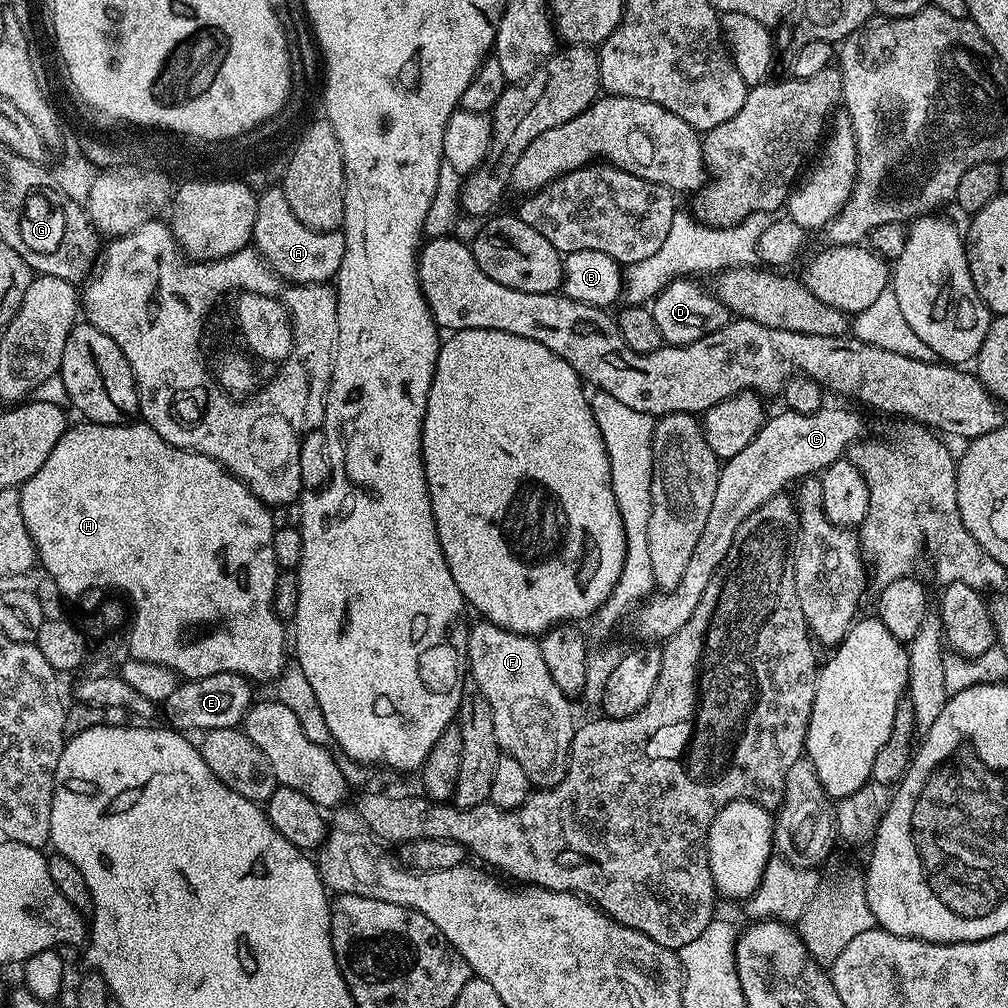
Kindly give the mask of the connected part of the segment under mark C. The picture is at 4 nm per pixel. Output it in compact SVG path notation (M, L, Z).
M825 406L814 414L799 414L798 411L788 409L780 410L780 413L772 415L765 421L758 434L745 446L739 454L734 454L734 458L723 461L720 477L718 478L718 490L714 490L714 502L710 506L710 518L706 518L706 530L702 530L702 538L698 538L698 546L694 546L694 554L690 557L689 564L686 565L686 574L682 582L672 592L657 591L649 595L641 603L634 613L636 620L636 632L644 642L663 642L672 636L686 622L690 622L690 614L694 614L698 602L702 602L702 594L706 594L706 586L710 578L718 570L718 566L726 558L730 546L734 542L734 534L738 534L738 526L758 510L770 498L785 491L788 483L799 482L808 476L816 476L823 473L825 468L830 467L833 462L841 459L845 455L847 448L857 443L864 435L864 422L854 412L844 408L831 408Z

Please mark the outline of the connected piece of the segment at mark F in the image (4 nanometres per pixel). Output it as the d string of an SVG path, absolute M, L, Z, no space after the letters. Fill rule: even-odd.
M479 622L480 624L472 624L468 629L468 672L470 673L471 683L478 686L478 690L486 698L486 702L490 702L492 713L494 714L494 734L496 741L500 747L501 753L514 757L518 763L522 765L522 770L526 770L526 774L530 778L530 782L537 789L552 788L556 784L562 782L562 778L568 769L568 751L572 745L572 734L574 731L574 723L572 724L572 708L569 697L562 694L562 690L558 690L558 682L554 682L554 678L550 678L550 670L546 667L546 662L542 659L542 650L539 643L533 637L523 636L522 634L514 634L510 630L506 630L497 624L487 622Z

